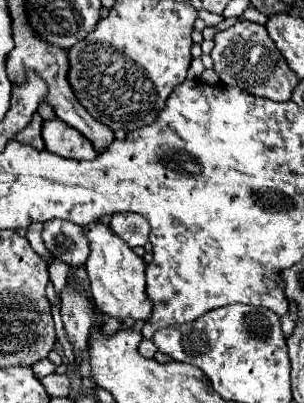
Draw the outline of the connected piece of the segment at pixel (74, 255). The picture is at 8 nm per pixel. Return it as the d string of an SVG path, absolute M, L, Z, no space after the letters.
M48 220L42 230L42 238L46 248L60 260L64 260L70 268L80 268L88 258L88 240L82 234L78 224Z

